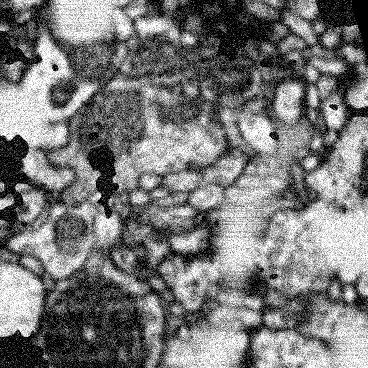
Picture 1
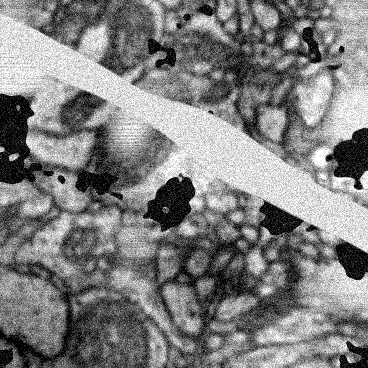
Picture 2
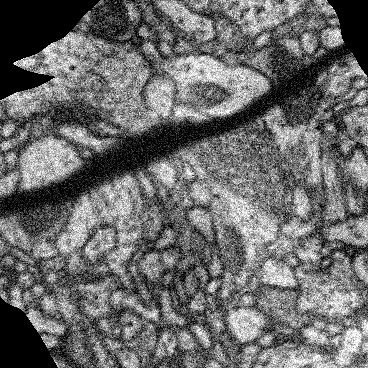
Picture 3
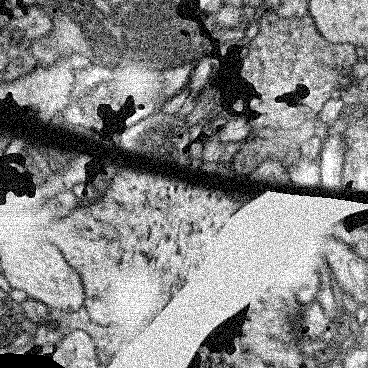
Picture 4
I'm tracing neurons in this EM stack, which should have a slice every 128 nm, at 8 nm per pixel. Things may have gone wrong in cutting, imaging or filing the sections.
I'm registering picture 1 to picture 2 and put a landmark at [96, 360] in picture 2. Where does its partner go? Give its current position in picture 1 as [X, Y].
[83, 352]

